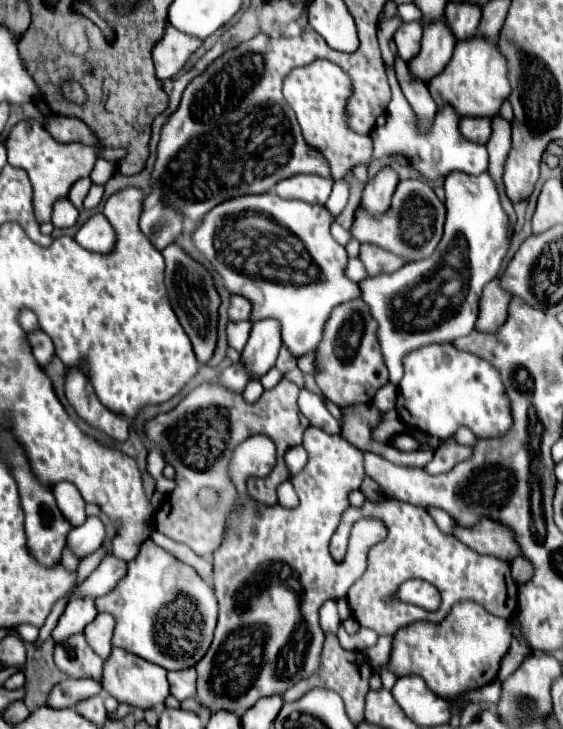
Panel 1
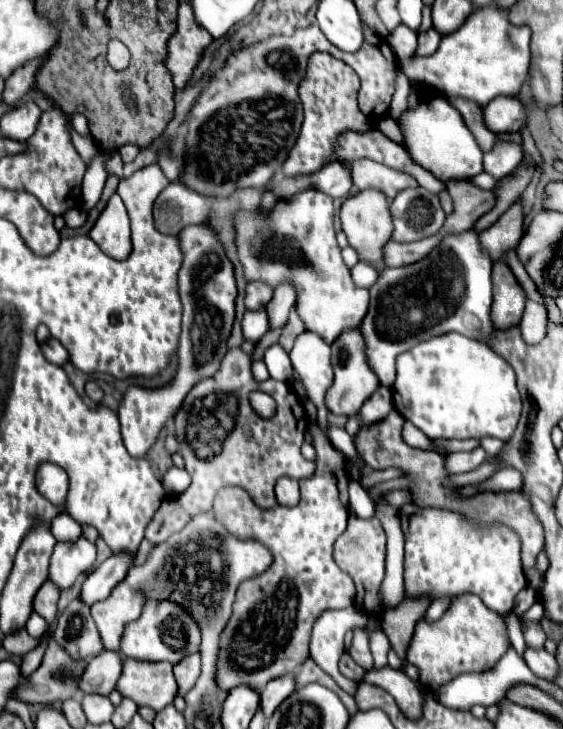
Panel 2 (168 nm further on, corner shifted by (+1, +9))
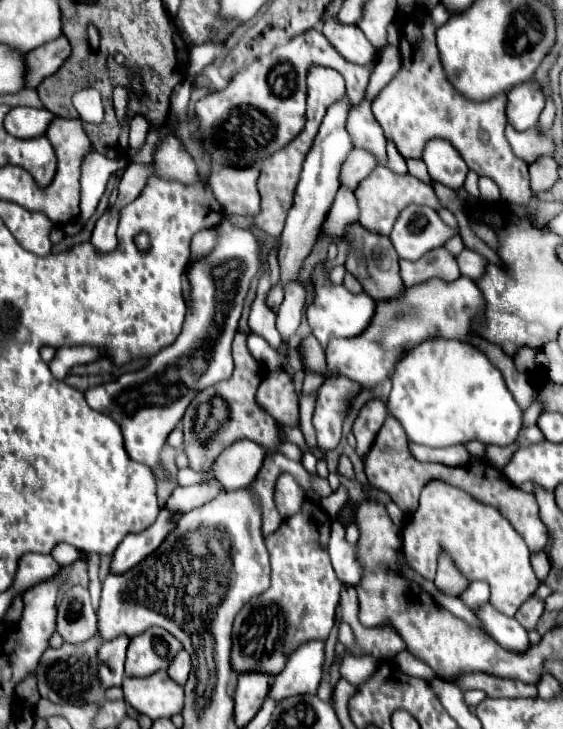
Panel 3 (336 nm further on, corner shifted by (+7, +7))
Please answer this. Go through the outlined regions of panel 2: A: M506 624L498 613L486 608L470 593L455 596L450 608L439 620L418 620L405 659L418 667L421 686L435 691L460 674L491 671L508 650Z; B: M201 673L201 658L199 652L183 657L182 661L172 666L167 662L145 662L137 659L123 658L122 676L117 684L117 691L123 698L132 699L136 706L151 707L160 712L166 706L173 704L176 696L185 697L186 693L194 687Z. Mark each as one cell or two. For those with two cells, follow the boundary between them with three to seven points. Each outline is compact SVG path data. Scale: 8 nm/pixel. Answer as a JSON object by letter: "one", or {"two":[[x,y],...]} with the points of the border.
{"A":"one","B":{"two":[[173,666],[172,673],[179,695]]}}

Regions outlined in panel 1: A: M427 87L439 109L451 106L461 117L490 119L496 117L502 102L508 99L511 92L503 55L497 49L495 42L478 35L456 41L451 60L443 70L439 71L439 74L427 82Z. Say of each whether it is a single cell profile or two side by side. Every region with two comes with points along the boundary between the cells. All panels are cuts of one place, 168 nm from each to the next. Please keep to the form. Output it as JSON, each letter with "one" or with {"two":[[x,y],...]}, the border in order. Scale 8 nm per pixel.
{"A":"one"}

